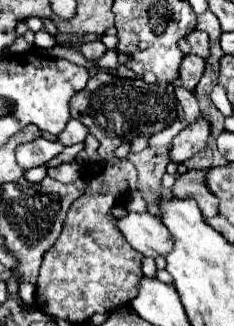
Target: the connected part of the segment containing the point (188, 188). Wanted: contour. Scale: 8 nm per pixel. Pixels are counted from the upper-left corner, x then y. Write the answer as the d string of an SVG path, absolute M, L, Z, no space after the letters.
M189 170L181 174L171 190L173 198L193 198L199 204L199 210L203 218L217 216L217 198L207 190L203 178L207 170Z

